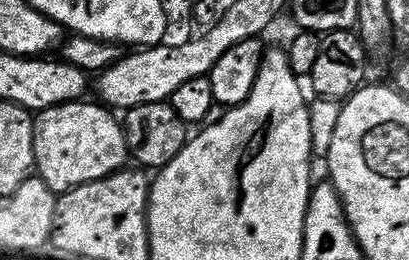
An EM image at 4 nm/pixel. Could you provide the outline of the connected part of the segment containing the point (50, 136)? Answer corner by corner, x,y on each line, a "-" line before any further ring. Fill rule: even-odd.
86,103
57,104
37,113
34,122
34,168
36,176
38,172
37,179
47,189
50,187
54,194
104,178
127,163
126,139
119,117
114,117
117,115
101,103

